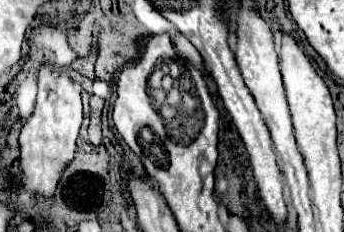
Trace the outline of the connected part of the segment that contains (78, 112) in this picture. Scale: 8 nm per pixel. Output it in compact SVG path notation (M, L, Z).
M43 63L39 69L39 93L37 105L27 123L21 129L21 185L23 191L35 191L37 195L51 197L63 167L75 155L75 141L83 121L81 91L75 87L73 79L65 73L55 71L51 65Z

